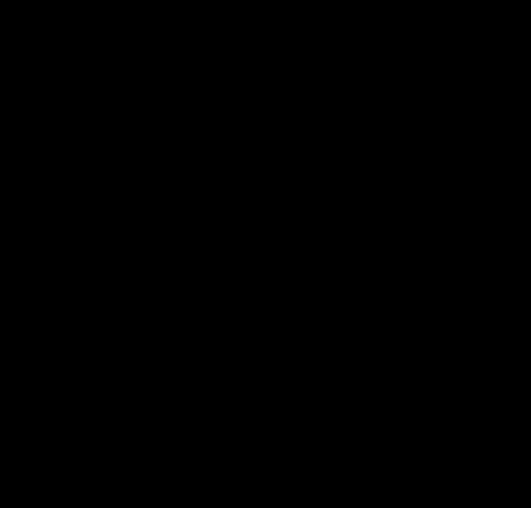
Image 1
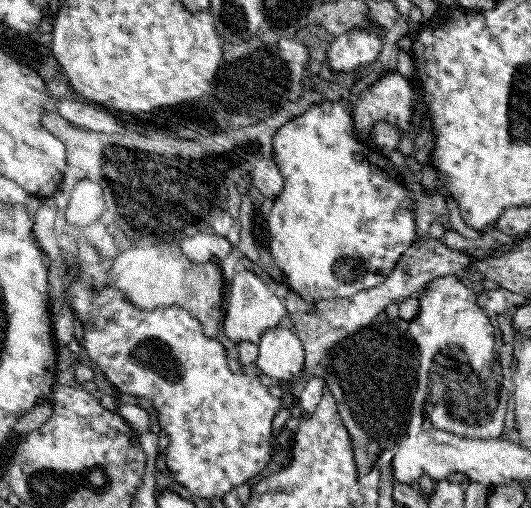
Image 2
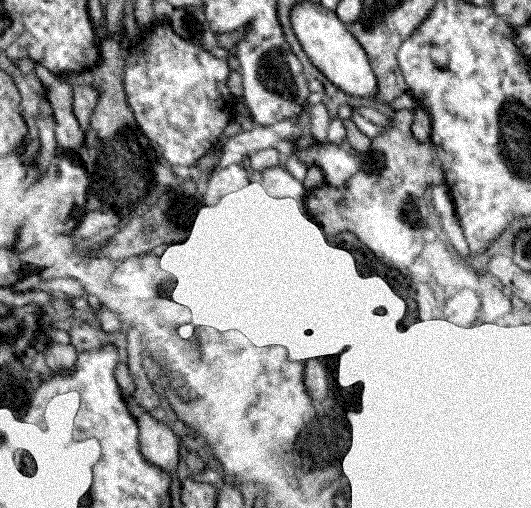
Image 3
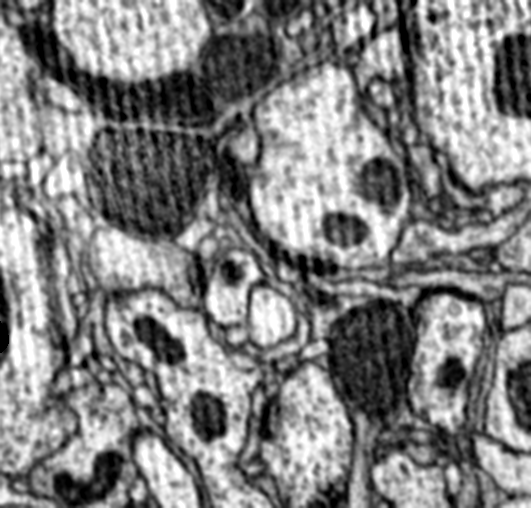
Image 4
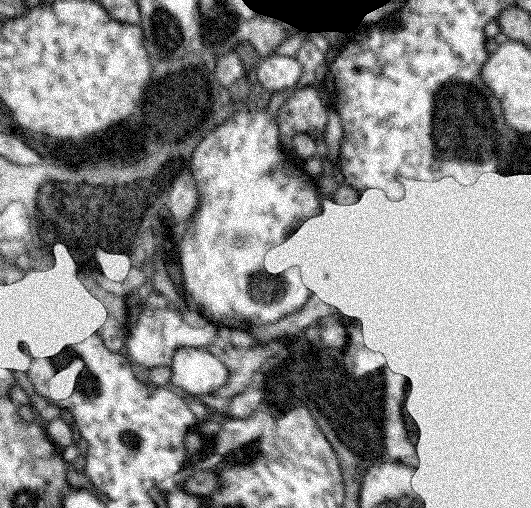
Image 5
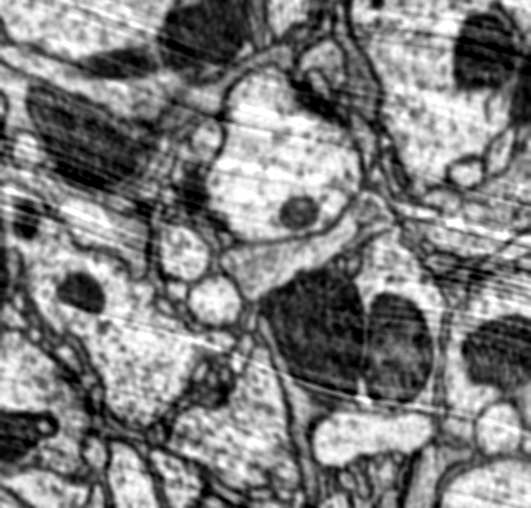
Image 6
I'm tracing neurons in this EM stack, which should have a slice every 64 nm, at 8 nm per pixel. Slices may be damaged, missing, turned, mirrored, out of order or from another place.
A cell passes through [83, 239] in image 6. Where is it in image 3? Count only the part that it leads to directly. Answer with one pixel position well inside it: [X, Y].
[388, 210]

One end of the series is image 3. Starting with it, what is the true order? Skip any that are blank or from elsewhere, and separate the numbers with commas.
3, 4, 5, 2, 6

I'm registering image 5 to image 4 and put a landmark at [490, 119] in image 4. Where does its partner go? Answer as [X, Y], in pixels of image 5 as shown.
[423, 165]

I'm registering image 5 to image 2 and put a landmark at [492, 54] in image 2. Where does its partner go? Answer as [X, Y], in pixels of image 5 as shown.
[415, 78]

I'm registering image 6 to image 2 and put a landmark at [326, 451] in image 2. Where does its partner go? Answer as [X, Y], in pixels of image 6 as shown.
[258, 401]

